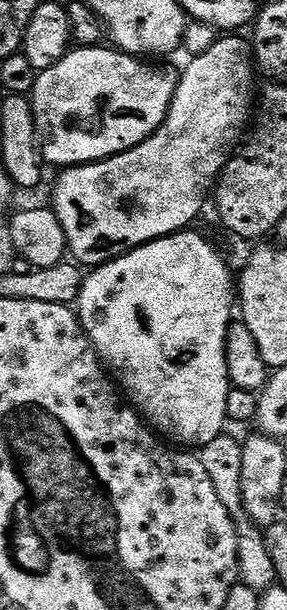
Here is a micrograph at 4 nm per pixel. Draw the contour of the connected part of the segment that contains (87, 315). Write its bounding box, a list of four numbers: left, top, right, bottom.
[76,230,236,446]

